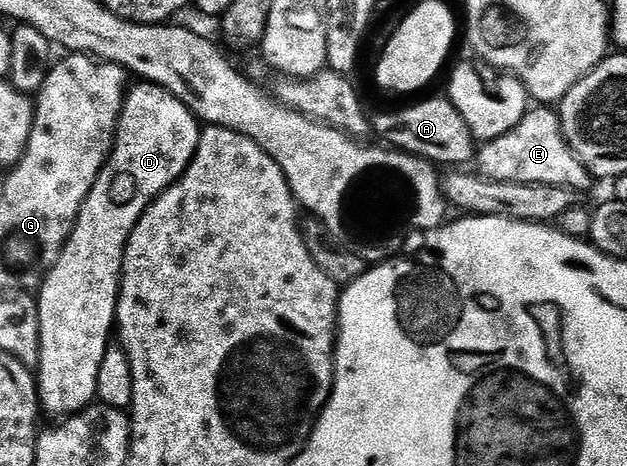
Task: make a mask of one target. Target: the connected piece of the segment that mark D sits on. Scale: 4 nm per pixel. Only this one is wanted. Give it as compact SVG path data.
M139 83L135 90L128 92L123 98L123 109L119 114L119 123L115 130L115 144L107 158L103 162L103 169L99 177L93 183L89 195L83 200L83 206L79 208L79 216L75 219L75 225L71 228L71 236L63 242L63 250L59 253L59 258L55 260L55 265L49 270L43 279L42 285L37 290L37 304L39 306L39 360L37 362L37 388L39 390L39 403L44 414L63 413L62 415L74 415L83 412L96 400L97 391L97 371L101 367L101 359L107 354L109 342L112 340L115 327L115 307L119 302L119 280L123 278L123 252L127 246L127 237L133 231L133 227L138 223L139 217L146 210L148 205L164 193L176 179L185 172L195 154L195 148L199 145L199 135L201 132L200 122L193 116L186 107L181 104L172 93L166 93L159 85L150 83Z

